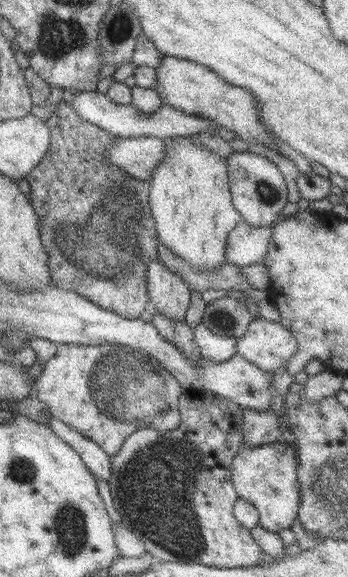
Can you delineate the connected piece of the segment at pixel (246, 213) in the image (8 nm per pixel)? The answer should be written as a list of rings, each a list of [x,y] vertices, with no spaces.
[[[250,150],[235,151],[226,160],[234,208],[251,226],[272,226],[288,202],[288,184],[279,167],[268,158],[252,153]]]

